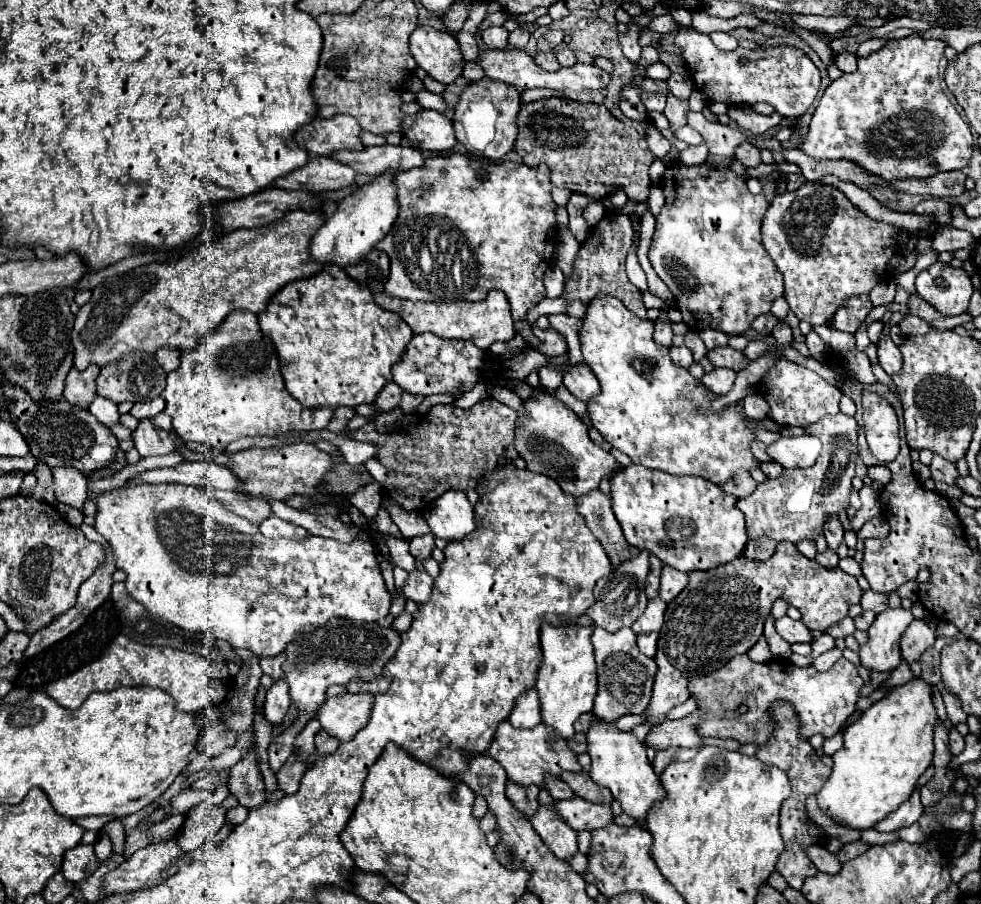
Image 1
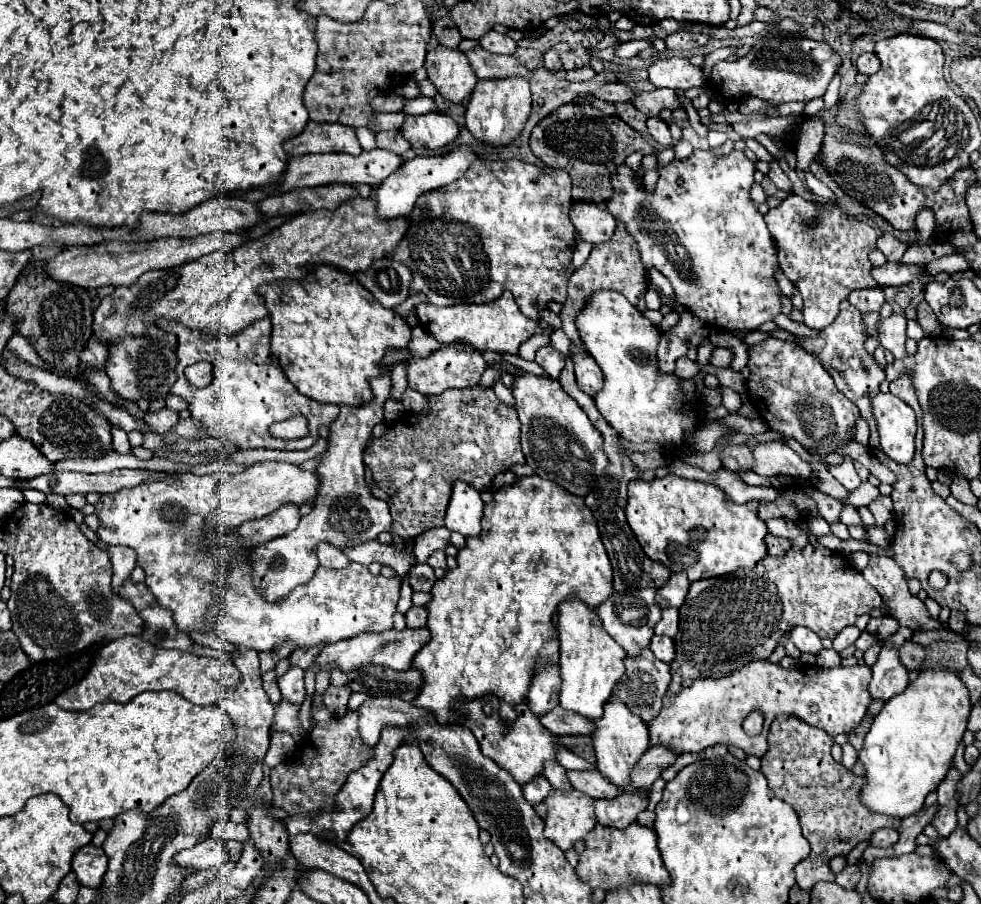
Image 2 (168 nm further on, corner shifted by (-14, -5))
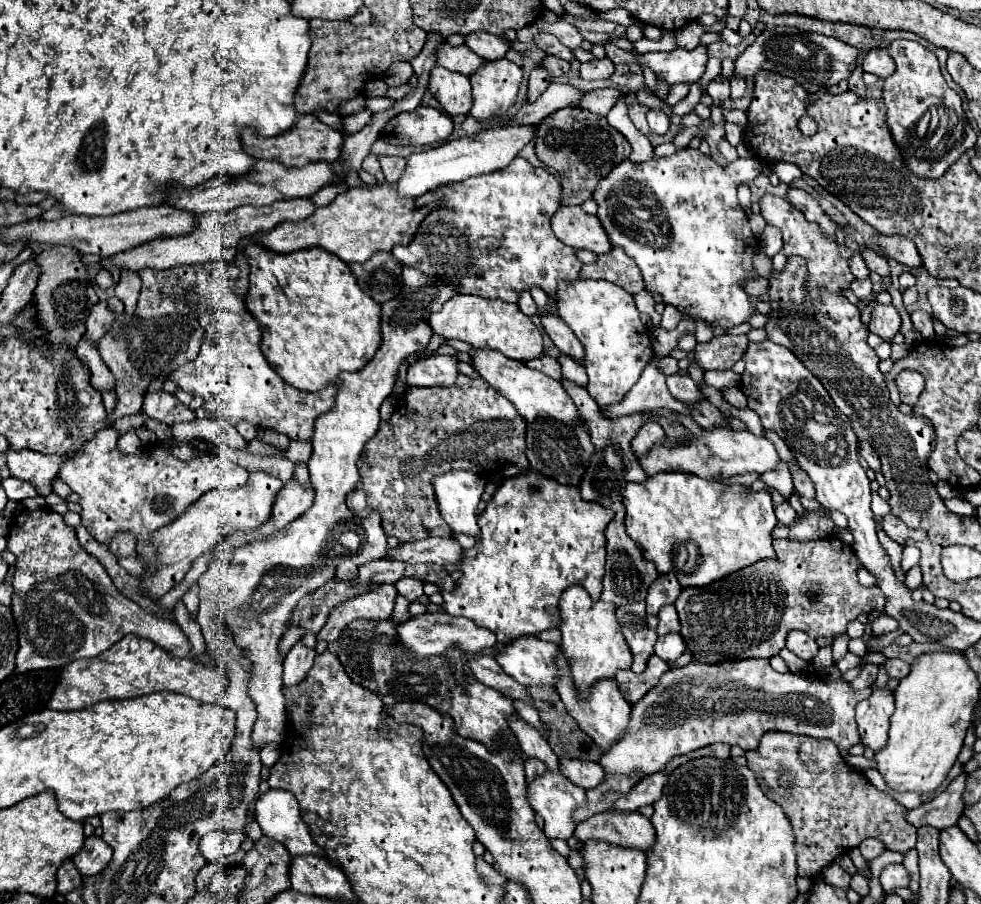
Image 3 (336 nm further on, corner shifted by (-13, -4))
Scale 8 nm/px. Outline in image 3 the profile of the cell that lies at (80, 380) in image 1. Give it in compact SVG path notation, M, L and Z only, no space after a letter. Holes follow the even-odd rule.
M98 302L94 306L94 310L90 312L88 320L86 320L86 334L84 334L84 338L90 340L90 342L98 342L110 330L112 322L114 322L112 310L108 310L106 302Z

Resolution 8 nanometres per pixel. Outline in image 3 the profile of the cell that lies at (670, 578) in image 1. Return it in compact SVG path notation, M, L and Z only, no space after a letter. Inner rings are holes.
M664 574L660 576L648 590L646 596L646 610L648 614L658 614L658 610L666 604L674 604L678 600L678 596L682 594L682 586L680 582L674 578L674 574Z

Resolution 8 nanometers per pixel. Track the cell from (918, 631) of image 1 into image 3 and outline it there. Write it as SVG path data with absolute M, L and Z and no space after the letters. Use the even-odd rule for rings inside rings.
M890 658L886 660L886 672L890 678L904 678L910 672L910 664L900 658Z

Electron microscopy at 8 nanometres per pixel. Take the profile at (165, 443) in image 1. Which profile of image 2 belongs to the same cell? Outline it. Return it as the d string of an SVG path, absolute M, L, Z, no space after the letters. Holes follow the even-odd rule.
M163 407L163 409L157 411L157 413L147 411L147 423L149 423L151 429L157 431L159 435L169 433L169 431L177 425L177 421L179 421L179 413L171 411L171 409L167 409L167 407Z

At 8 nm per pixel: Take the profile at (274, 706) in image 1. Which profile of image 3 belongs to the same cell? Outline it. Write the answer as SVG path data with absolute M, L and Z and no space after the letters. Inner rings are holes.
M294 644L292 650L284 656L284 676L282 676L284 686L290 686L290 688L298 686L306 678L308 670L312 668L314 656L316 652L312 648Z

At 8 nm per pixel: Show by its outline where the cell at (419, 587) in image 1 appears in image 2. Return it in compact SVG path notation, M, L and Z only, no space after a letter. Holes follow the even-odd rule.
M417 563L409 571L409 585L413 591L431 591L435 585L435 575L433 569L425 563Z

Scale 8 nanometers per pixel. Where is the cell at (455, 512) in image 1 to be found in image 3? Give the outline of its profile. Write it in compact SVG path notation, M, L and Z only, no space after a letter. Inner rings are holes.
M450 470L434 478L440 514L454 534L478 534L478 504L484 486L482 476L466 470Z

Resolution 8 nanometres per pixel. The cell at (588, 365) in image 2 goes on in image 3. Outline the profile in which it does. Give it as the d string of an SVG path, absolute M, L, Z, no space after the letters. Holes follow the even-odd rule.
M544 314L542 326L544 326L546 334L552 338L552 342L556 344L556 348L560 348L564 354L568 354L580 362L584 360L584 346L578 342L574 332L558 316Z

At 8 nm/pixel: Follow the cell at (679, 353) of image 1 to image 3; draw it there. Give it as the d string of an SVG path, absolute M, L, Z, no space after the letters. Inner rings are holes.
M666 356L662 360L652 360L658 364L658 368L664 372L664 374L678 374L680 368L678 368L678 360L672 358L672 356Z

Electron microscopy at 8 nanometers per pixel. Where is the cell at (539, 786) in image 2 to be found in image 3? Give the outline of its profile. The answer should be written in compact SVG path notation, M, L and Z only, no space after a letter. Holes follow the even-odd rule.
M528 758L524 766L526 766L526 782L532 782L536 776L542 776L546 772L546 766L542 766L542 762L536 758Z

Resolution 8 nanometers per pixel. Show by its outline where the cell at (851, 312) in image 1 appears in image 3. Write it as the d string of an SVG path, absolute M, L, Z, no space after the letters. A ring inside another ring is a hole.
M866 278L866 280L854 280L850 288L858 296L858 300L866 300L872 294L872 280L870 278Z

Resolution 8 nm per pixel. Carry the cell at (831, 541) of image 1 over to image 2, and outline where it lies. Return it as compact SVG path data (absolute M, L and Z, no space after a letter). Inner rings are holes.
M815 489L815 503L819 503L819 513L825 521L829 521L829 523L839 521L839 513L843 509L841 501L837 501L837 499L821 493L819 489Z

